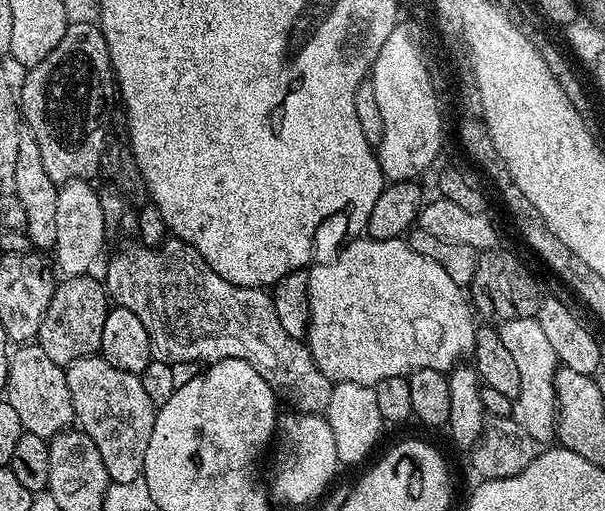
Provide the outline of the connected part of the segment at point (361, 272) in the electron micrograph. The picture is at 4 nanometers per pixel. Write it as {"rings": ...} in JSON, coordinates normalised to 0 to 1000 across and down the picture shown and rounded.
{"rings":[[[583,466],[575,474],[544,519],[519,515],[509,526],[507,671],[521,716],[547,748],[593,748],[612,755],[633,740],[674,738],[678,728],[707,720],[737,732],[747,728],[780,691],[790,646],[790,636],[782,634],[782,611],[762,573],[767,571],[764,558],[745,552],[745,536],[726,513],[686,497],[668,468]]]}

